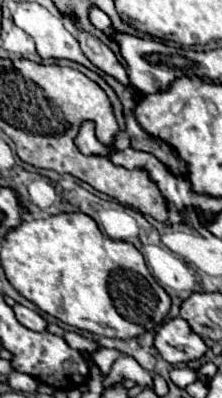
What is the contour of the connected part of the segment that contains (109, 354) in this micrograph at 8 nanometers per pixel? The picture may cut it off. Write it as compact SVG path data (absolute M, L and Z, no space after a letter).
M99 346L93 354L93 360L95 360L95 364L101 368L101 372L107 376L109 374L109 370L111 370L111 366L113 366L113 362L119 358L119 352L117 350L105 350L103 346Z

